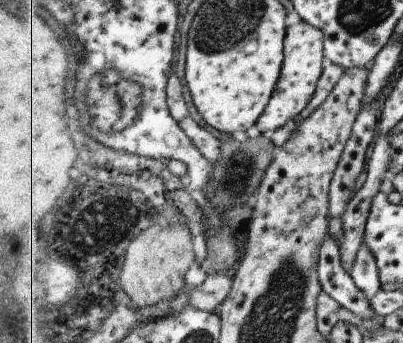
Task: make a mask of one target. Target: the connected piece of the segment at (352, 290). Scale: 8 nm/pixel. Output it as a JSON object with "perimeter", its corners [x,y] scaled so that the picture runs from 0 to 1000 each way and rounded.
{"perimeter":[[[816,688],[797,717],[797,758],[787,776],[804,851],[836,875],[854,898],[906,930],[926,930],[933,918],[918,872],[881,831],[871,799],[856,787],[846,761],[844,711]]]}

